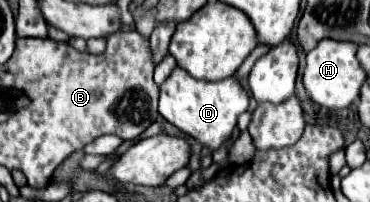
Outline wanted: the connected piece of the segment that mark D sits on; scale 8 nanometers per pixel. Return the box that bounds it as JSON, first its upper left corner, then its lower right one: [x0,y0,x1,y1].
[160,67,248,151]

